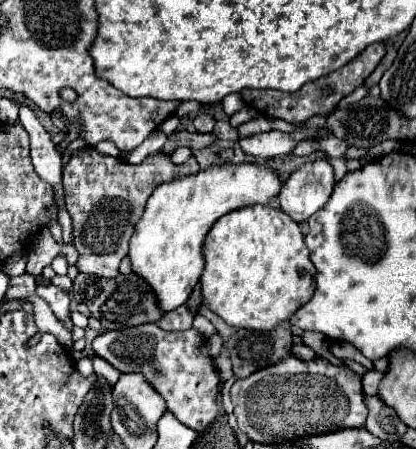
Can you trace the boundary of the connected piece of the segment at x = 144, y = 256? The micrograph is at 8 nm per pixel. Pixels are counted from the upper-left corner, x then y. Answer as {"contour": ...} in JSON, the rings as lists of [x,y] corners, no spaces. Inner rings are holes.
{"contour":[[[255,164],[211,166],[199,174],[165,182],[153,190],[131,236],[127,256],[133,272],[155,292],[161,312],[171,312],[185,304],[199,282],[205,266],[201,248],[211,224],[215,224],[227,212],[253,204],[269,204],[279,196],[279,190],[279,176],[273,170]]]}

